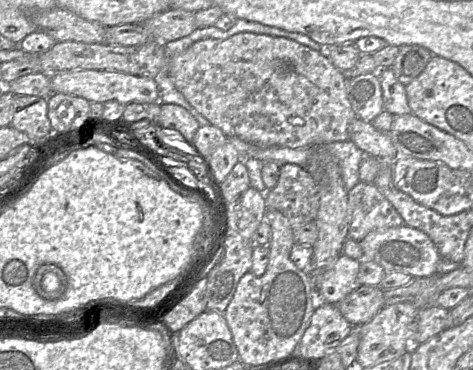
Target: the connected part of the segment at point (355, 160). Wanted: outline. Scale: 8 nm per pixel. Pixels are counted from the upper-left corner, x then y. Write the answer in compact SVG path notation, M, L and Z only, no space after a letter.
M351 140L332 142L326 147L340 167L346 190L350 191L360 181L359 168L365 153Z

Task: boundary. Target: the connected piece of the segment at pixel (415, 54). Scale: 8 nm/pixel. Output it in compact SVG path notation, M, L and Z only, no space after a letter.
M404 45L390 67L404 86L417 78L425 69L432 54L423 46Z

